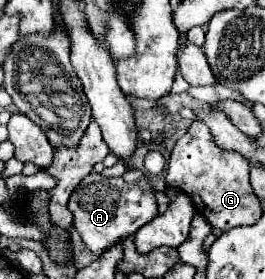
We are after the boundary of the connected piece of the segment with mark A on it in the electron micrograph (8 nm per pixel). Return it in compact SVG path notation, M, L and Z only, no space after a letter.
M129 169L121 177L103 177L89 173L69 197L67 209L73 213L73 227L79 231L83 243L95 253L103 253L109 245L133 235L147 221L157 217L155 189L147 173Z

